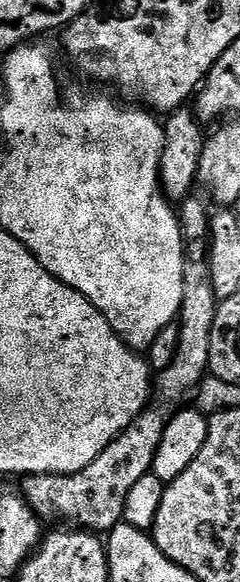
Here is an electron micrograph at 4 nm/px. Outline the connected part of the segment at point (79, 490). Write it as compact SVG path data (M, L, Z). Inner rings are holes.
M190 196L179 206L179 221L185 240L183 304L177 326L179 340L173 362L155 378L156 389L157 386L161 389L161 402L154 401L146 408L133 421L133 425L125 429L114 442L107 444L105 451L91 464L63 474L31 474L22 481L25 483L19 486L19 490L25 503L46 523L76 524L80 529L90 532L108 532L120 524L131 488L152 471L155 452L163 440L165 423L169 421L175 408L184 403L181 401L193 389L194 393L209 374L211 328L215 328L215 312L219 299L211 284L209 267L211 210L205 207L204 197L197 197Z

